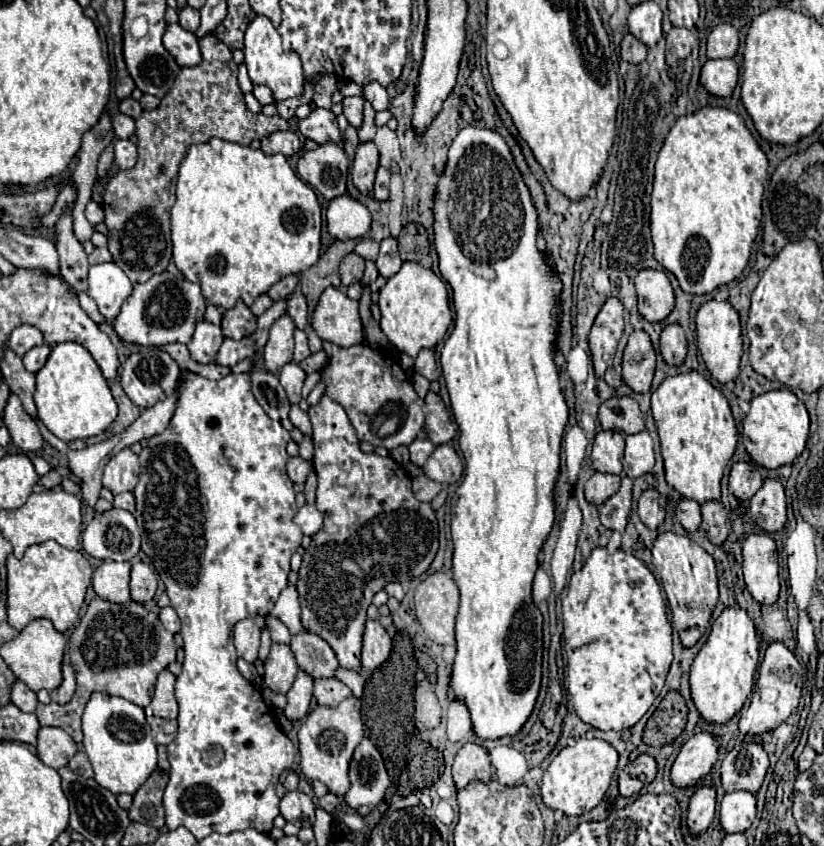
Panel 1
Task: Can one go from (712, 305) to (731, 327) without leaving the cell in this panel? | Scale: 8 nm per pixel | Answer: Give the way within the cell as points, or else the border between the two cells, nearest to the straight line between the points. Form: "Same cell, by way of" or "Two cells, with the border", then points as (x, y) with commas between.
Same cell, by way of (718, 319)

